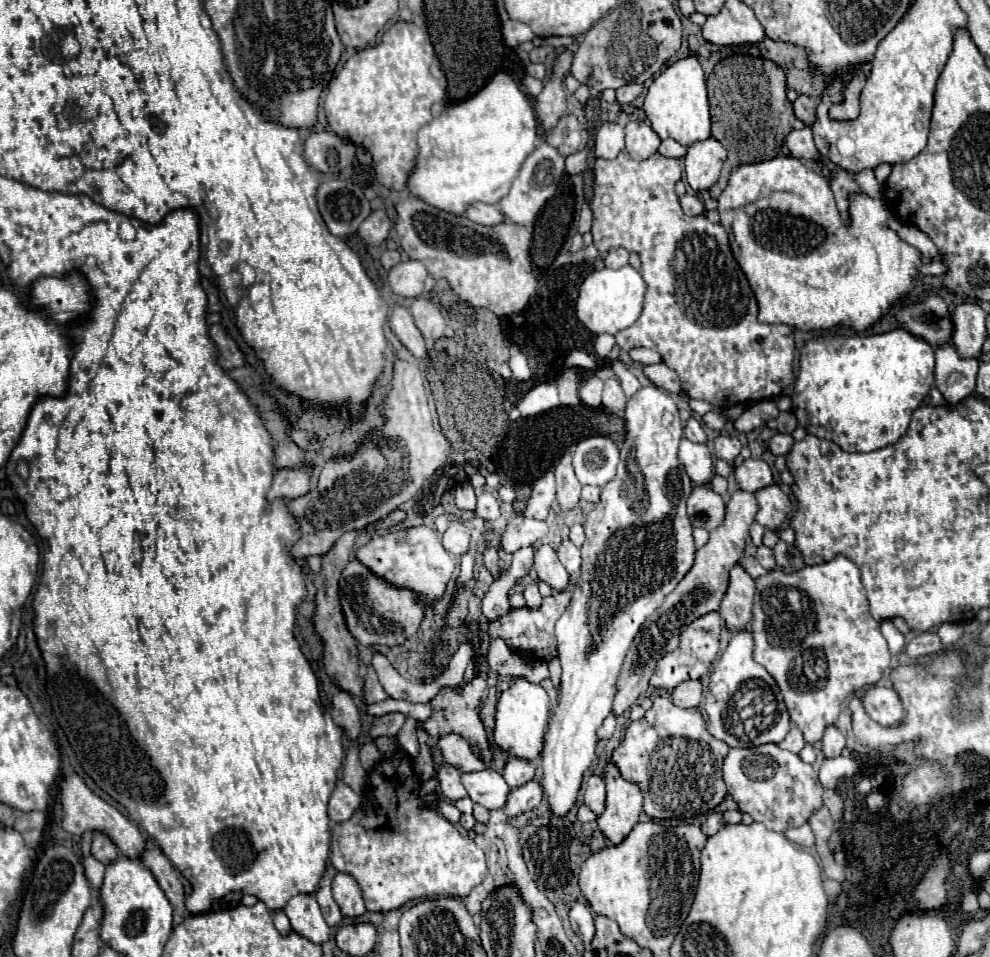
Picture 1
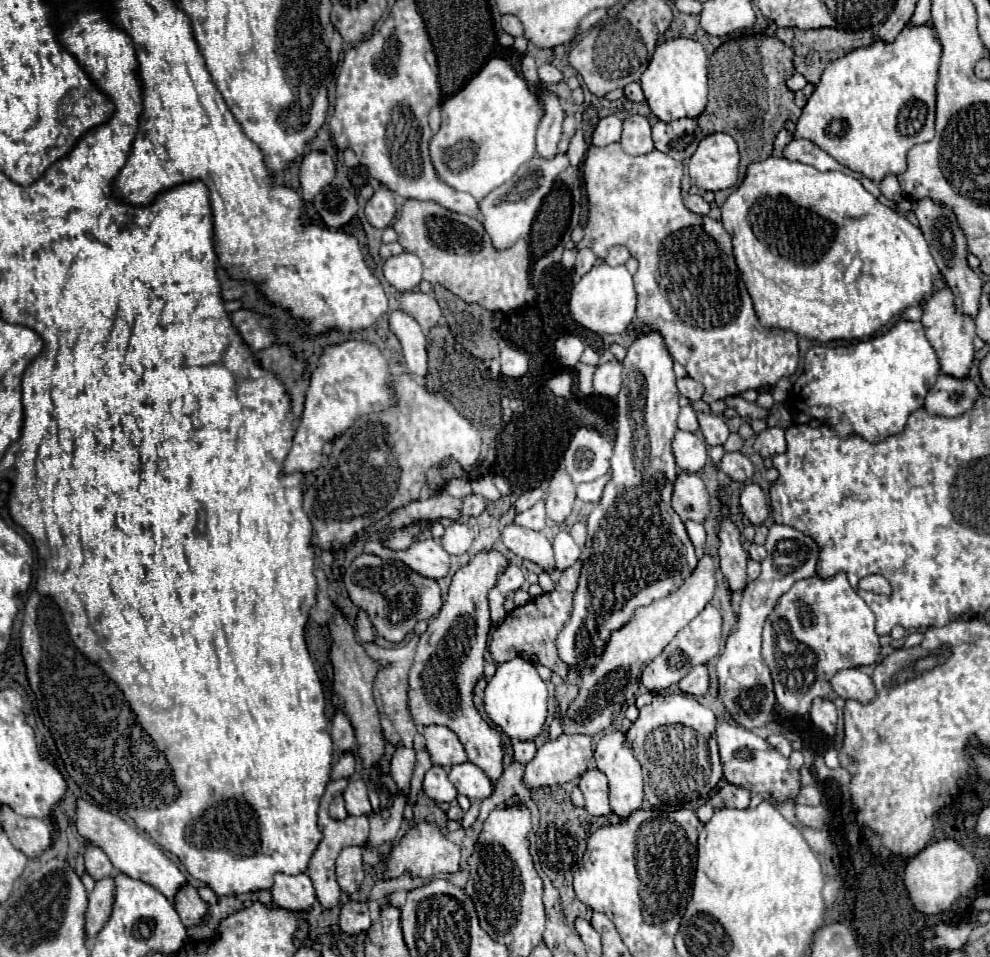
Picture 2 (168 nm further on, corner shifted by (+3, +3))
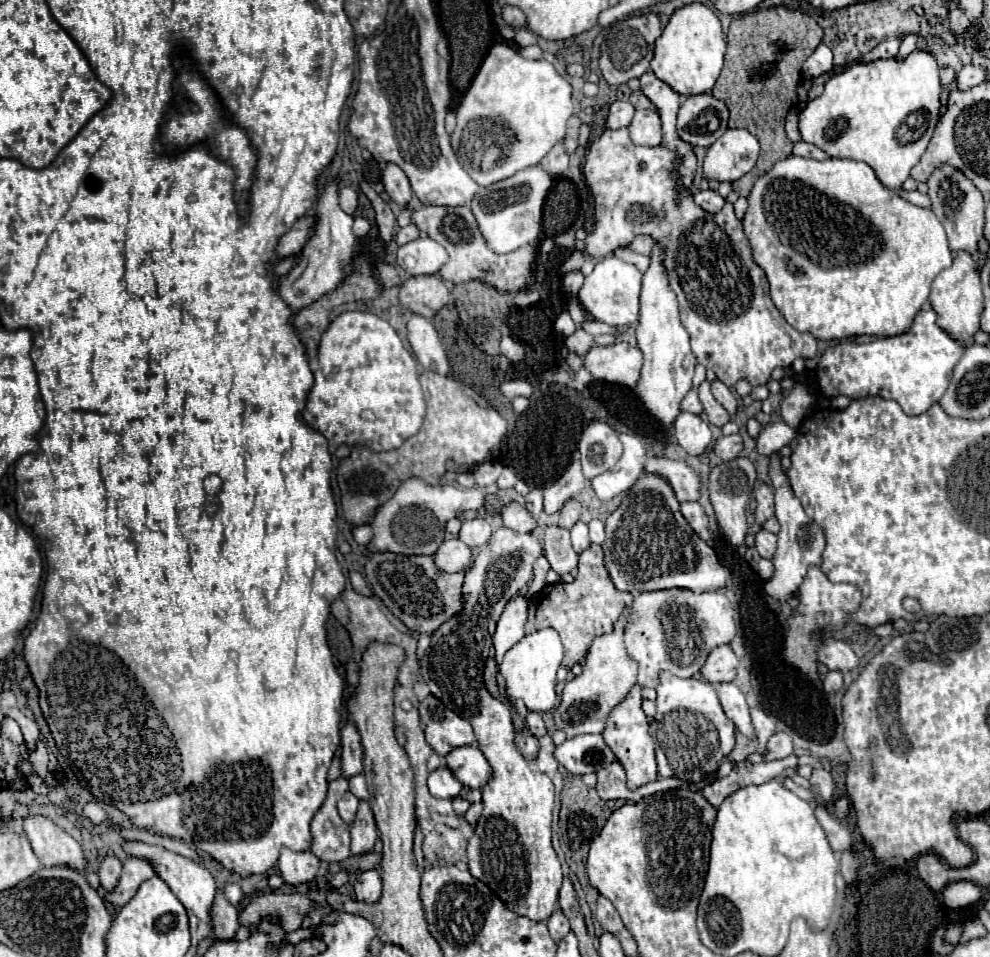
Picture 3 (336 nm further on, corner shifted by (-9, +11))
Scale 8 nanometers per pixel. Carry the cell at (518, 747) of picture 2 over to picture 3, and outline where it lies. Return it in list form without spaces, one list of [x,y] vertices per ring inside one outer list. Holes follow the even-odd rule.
[[[528,712],[526,714],[526,726],[530,728],[530,732],[540,738],[546,734],[546,728],[544,728],[544,720],[542,720],[542,714],[540,712]]]

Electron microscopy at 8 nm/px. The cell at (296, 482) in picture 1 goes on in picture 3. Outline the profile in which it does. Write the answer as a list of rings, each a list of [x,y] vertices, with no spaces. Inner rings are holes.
[[[342,312],[330,322],[322,334],[318,346],[318,364],[314,370],[314,384],[306,396],[304,422],[322,432],[330,448],[336,450],[340,444],[370,446],[376,452],[394,450],[404,444],[406,438],[414,436],[424,420],[426,402],[418,382],[416,360],[404,348],[396,330],[382,318],[370,312]]]

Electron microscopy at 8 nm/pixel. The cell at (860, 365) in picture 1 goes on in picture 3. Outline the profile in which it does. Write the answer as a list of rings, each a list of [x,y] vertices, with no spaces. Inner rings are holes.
[[[920,310],[912,328],[896,338],[876,338],[866,344],[842,342],[828,348],[818,364],[816,376],[824,396],[836,398],[840,394],[848,398],[882,396],[896,400],[910,416],[926,412],[946,392],[952,368],[962,358],[966,346],[954,340],[946,330],[936,324],[936,312]]]

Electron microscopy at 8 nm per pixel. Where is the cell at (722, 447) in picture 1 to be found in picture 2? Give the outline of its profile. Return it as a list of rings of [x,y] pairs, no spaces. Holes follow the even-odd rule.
[[[704,412],[704,414],[698,414],[698,422],[700,422],[700,430],[704,434],[706,444],[710,444],[710,446],[724,446],[724,442],[726,442],[730,432],[728,432],[728,426],[724,424],[722,416]]]

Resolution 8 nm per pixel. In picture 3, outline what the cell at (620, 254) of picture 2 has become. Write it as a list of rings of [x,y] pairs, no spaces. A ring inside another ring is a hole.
[[[636,236],[636,238],[632,240],[632,244],[630,244],[630,248],[632,248],[634,252],[646,254],[646,256],[650,254],[652,246],[654,246],[654,238],[652,238],[652,236]]]

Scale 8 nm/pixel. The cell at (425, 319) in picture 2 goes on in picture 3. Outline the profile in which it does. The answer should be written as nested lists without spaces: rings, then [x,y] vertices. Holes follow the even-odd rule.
[[[438,274],[412,276],[400,286],[400,304],[412,314],[434,318],[434,314],[452,302],[452,294]]]

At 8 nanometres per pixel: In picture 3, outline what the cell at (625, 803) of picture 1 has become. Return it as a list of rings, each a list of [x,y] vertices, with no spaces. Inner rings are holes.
[[[632,686],[628,696],[612,708],[612,712],[606,718],[606,728],[602,732],[604,742],[612,748],[618,762],[624,766],[628,776],[628,788],[638,788],[642,784],[648,784],[656,780],[656,758],[654,758],[654,738],[648,732],[648,716],[642,710],[642,688]]]

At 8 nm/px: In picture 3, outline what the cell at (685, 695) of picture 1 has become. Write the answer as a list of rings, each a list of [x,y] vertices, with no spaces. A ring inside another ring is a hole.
[[[724,644],[710,652],[710,656],[702,668],[702,676],[712,684],[730,682],[736,676],[736,668],[738,668],[738,658],[732,652],[730,644]]]

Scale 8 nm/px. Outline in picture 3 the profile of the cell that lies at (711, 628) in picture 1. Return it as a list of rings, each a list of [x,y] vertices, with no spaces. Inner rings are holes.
[[[670,588],[670,590],[650,590],[650,592],[638,592],[632,606],[628,608],[628,622],[624,628],[624,642],[626,642],[626,652],[628,656],[638,664],[638,676],[636,682],[644,688],[656,688],[658,686],[658,672],[668,670],[678,678],[692,678],[694,674],[700,672],[704,666],[708,654],[720,646],[720,644],[730,644],[734,634],[736,634],[736,624],[734,624],[734,608],[730,600],[716,590],[696,594],[688,588]]]

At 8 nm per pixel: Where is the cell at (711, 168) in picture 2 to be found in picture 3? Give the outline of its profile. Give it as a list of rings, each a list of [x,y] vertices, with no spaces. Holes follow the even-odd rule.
[[[730,128],[708,148],[704,176],[708,180],[734,182],[754,168],[758,150],[758,140],[748,130]]]

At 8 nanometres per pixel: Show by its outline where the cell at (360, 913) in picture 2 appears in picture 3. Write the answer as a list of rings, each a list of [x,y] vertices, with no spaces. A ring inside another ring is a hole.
[[[378,868],[362,870],[356,876],[354,890],[356,890],[356,898],[358,900],[362,900],[362,902],[376,902],[380,898],[380,892],[382,892],[382,880],[380,880]]]

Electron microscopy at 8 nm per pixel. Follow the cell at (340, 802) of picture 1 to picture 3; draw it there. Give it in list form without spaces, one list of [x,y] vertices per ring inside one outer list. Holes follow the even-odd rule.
[[[346,792],[342,796],[342,800],[338,802],[338,812],[346,824],[352,824],[354,816],[356,816],[356,808],[358,808],[358,798],[352,792]]]

